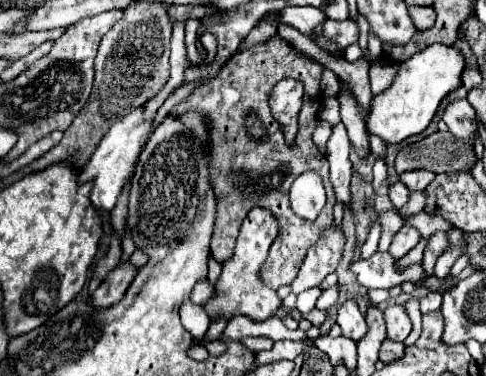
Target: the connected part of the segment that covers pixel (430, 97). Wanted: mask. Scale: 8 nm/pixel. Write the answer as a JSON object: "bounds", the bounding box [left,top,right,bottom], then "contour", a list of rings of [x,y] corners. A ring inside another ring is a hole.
{"bounds":[368,45,466,143],"contour":[[[432,45],[426,47],[426,51],[414,55],[414,59],[408,59],[406,63],[400,63],[400,71],[394,79],[394,83],[382,91],[380,95],[374,95],[370,117],[368,117],[368,129],[382,137],[384,143],[400,143],[410,135],[422,133],[430,121],[434,119],[442,99],[446,99],[452,91],[462,87],[462,73],[466,69],[466,61],[462,51],[448,45]]]}

